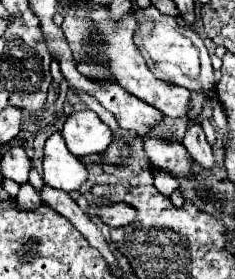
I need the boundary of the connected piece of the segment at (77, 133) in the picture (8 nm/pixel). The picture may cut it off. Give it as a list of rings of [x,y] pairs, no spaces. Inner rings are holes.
[[[82,110],[68,116],[62,138],[66,140],[68,150],[76,158],[82,158],[106,150],[112,142],[112,130],[92,110]]]

